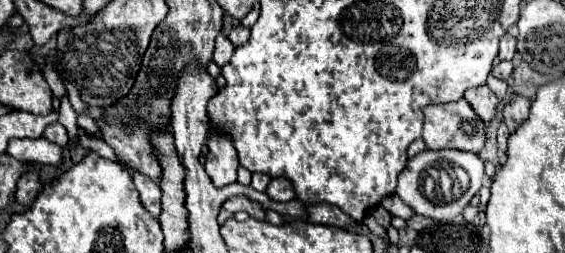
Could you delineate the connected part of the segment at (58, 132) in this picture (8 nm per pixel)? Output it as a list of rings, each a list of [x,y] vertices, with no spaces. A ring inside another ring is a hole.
[[[51,123],[51,125],[47,125],[45,127],[45,131],[43,131],[43,139],[47,139],[47,141],[51,141],[51,143],[55,143],[55,145],[59,145],[59,147],[63,147],[63,145],[67,145],[67,129],[61,125],[61,123]]]

